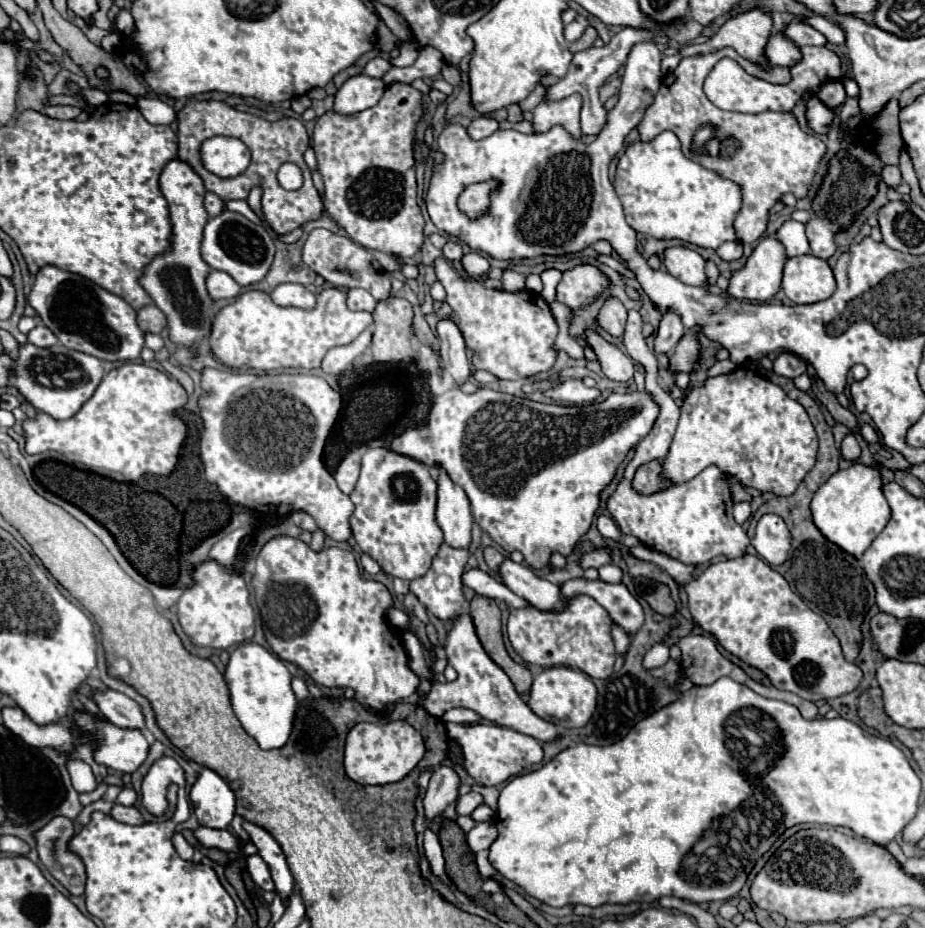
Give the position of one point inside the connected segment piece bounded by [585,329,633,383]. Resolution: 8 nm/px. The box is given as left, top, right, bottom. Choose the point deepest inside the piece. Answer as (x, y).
(617, 366)

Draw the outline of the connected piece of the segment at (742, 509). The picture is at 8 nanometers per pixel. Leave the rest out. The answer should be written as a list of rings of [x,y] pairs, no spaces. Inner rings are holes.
[[[748,502],[735,503],[733,506],[733,517],[737,523],[745,523],[751,517],[751,506]]]

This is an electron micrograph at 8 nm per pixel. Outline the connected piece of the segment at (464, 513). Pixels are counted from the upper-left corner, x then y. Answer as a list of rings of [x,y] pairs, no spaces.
[[[445,471],[439,475],[439,499],[437,499],[437,523],[445,533],[445,543],[455,549],[467,549],[471,545],[471,503],[467,493],[453,483]]]

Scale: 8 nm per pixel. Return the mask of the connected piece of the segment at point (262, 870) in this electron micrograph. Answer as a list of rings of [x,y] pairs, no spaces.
[[[251,855],[247,857],[247,869],[251,873],[251,879],[265,891],[273,891],[275,885],[273,885],[273,879],[271,879],[271,873],[269,873],[269,867],[267,863],[263,863],[263,859],[259,855]]]

